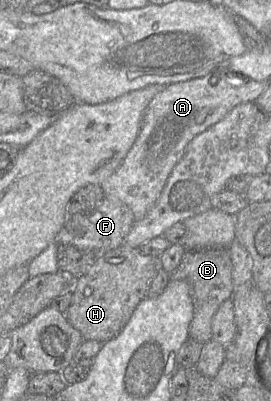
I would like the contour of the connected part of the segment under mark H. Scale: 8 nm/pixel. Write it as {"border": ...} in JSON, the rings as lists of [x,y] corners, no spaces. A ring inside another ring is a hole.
{"border":[[[123,244],[100,253],[92,266],[71,284],[72,302],[65,313],[67,319],[81,333],[84,340],[95,340],[100,343],[111,340],[121,332],[139,302],[146,297],[158,270],[158,258],[145,255],[138,248]]]}

